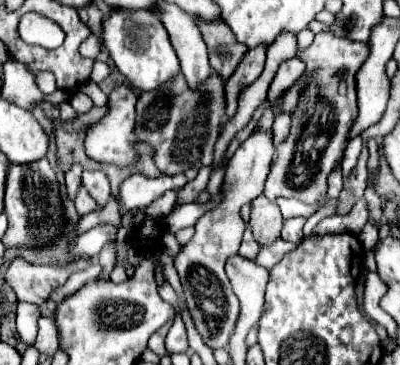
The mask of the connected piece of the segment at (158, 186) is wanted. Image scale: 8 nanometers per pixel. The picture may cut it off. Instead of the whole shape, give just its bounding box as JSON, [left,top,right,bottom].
[119,174,187,214]

